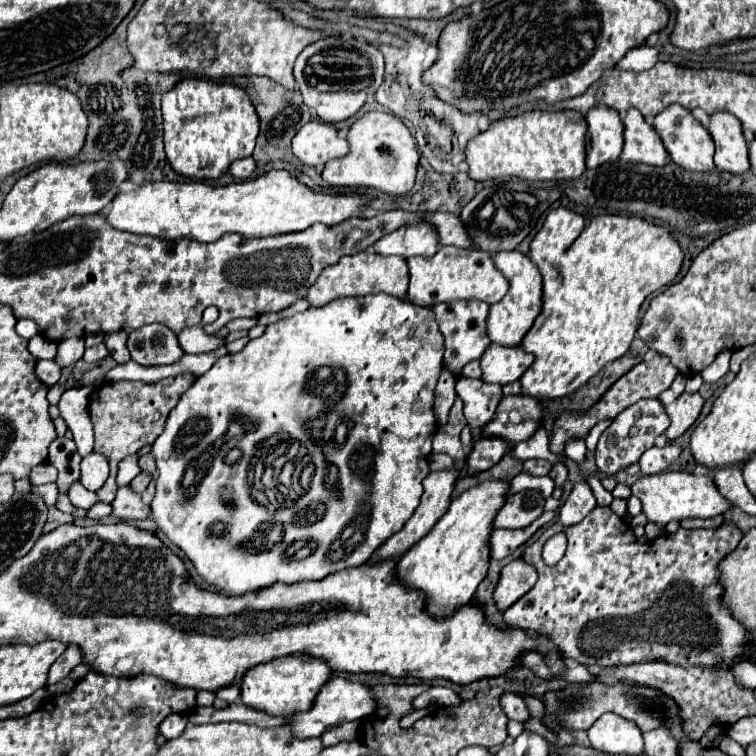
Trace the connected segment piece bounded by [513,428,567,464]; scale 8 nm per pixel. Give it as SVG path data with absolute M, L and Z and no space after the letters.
M539 428L529 440L515 444L513 456L519 460L529 460L529 458L543 458L553 464L565 462L566 456L563 454L551 454L549 452L549 434L545 428Z

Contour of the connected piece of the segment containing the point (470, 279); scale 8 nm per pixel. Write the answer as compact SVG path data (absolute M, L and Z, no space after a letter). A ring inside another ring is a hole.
M441 246L431 258L409 258L407 266L411 274L407 298L417 306L435 306L451 300L483 300L487 304L495 304L509 290L509 282L493 266L493 256L475 248Z

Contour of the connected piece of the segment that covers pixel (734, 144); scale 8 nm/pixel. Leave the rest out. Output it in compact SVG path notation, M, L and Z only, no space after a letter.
M719 112L711 116L709 134L715 142L715 166L729 174L745 174L749 172L749 154L747 144L741 132L741 122L727 114Z

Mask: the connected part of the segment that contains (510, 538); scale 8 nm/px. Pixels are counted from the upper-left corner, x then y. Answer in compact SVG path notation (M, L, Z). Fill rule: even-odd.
M543 512L535 522L531 522L527 528L519 528L519 530L493 530L491 540L489 540L489 548L491 548L491 558L505 558L511 552L515 552L521 544L525 544L541 526L545 526L547 522L553 520L553 512Z

